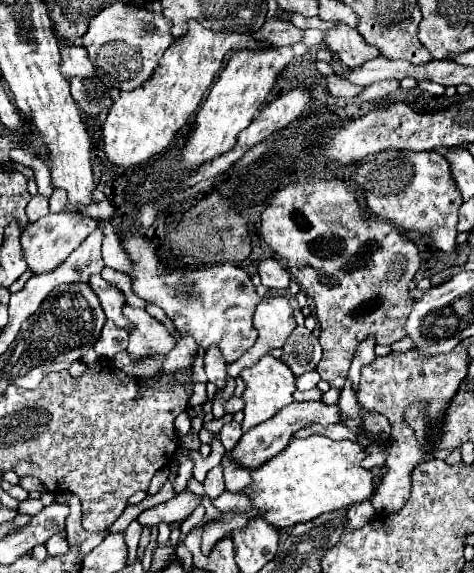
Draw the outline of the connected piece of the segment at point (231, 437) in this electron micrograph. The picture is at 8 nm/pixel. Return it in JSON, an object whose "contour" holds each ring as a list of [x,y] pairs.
{"contour":[[[229,421],[229,423],[223,425],[223,429],[221,429],[219,435],[221,435],[221,443],[223,443],[223,447],[229,451],[231,447],[235,447],[235,445],[239,443],[243,431],[241,431],[241,425],[239,425],[237,421]]]}

